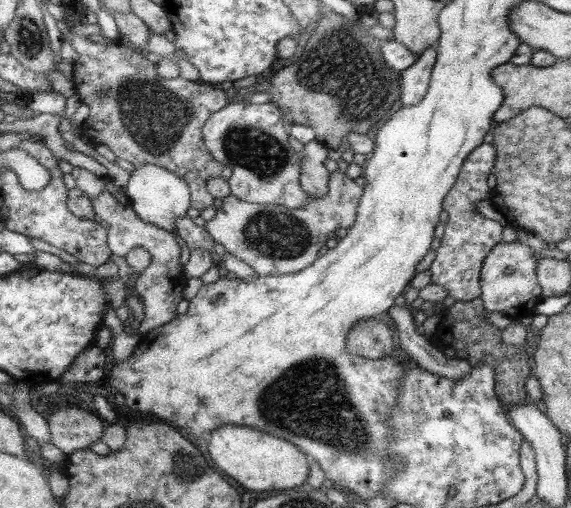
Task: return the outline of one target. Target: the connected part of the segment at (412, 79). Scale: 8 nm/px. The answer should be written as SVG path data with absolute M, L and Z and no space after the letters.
M430 46L408 69L399 72L400 101L398 101L398 106L416 105L416 102L424 98L429 88L436 56L436 46Z

